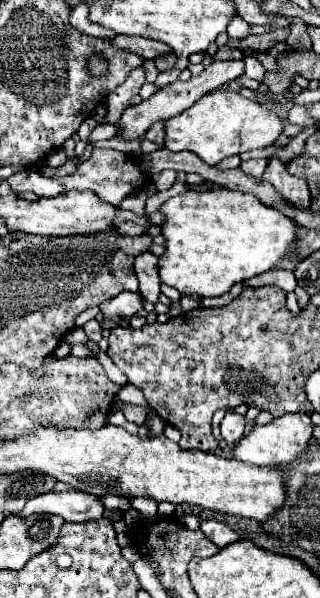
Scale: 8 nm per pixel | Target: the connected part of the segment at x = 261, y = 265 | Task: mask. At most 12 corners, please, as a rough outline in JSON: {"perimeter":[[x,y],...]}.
{"perimeter":[[227,188],[169,198],[161,282],[221,296],[285,258],[297,224]]}

